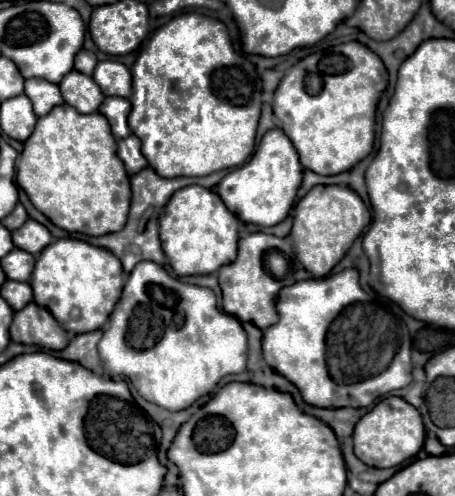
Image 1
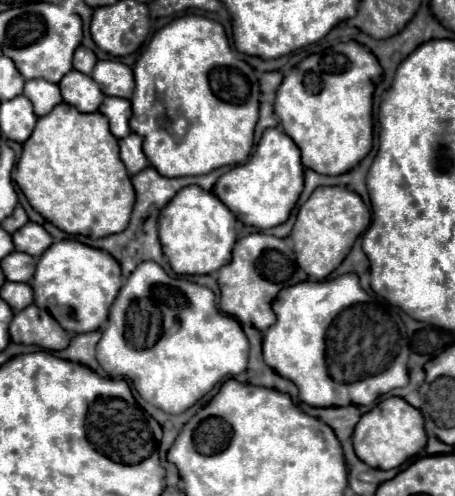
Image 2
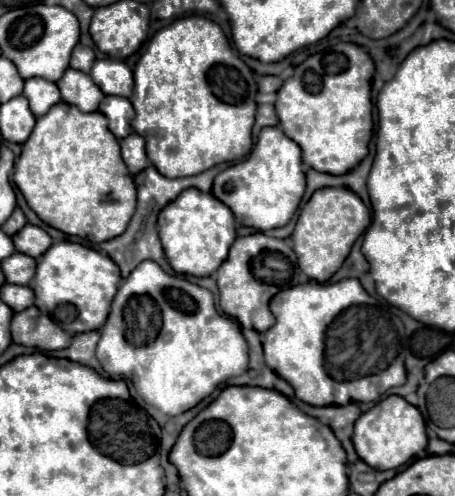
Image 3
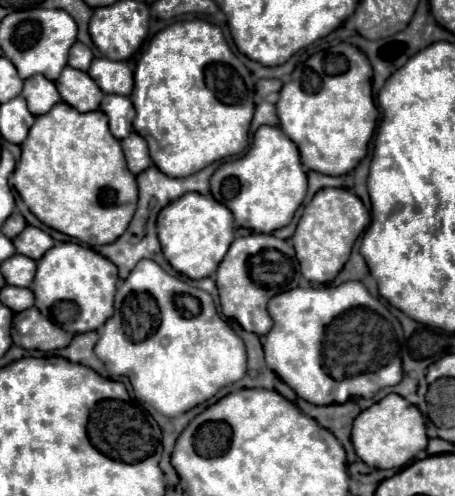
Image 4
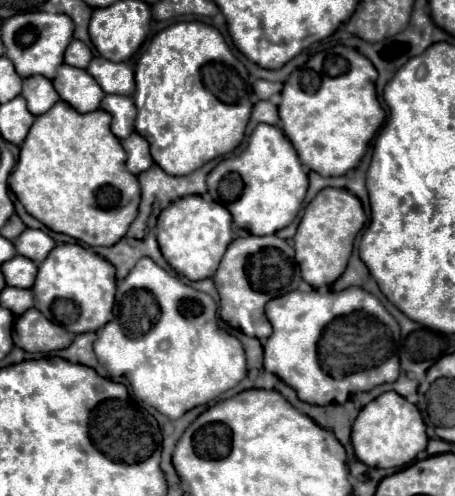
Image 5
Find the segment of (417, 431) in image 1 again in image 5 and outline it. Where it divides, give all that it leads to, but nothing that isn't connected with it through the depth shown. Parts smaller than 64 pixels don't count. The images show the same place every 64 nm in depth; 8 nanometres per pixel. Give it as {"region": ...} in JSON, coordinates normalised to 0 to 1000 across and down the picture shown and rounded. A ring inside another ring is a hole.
{"region":[[[844,790],[804,815],[774,863],[774,899],[791,931],[818,944],[884,944],[936,907],[941,879],[923,827],[870,790]]]}

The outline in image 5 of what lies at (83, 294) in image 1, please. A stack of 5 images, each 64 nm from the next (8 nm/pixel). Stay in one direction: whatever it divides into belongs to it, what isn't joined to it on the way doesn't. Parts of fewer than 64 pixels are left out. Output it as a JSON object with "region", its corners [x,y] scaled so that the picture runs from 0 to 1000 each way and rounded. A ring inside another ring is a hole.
{"region":[[[176,492],[123,496],[88,532],[84,560],[70,581],[79,621],[114,649],[141,657],[149,669],[207,669],[246,645],[246,617],[255,593],[251,536]]]}

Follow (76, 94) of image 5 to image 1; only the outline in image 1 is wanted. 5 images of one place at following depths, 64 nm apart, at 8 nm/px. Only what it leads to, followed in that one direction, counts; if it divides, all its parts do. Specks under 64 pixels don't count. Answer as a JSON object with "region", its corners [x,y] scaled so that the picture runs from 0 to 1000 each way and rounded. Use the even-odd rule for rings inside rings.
{"region":[[[167,141],[141,153],[141,161],[132,165],[132,185],[141,206],[163,214],[180,230],[215,226],[215,214],[229,202],[229,190],[215,177],[215,169],[198,153],[185,153],[180,145]]]}

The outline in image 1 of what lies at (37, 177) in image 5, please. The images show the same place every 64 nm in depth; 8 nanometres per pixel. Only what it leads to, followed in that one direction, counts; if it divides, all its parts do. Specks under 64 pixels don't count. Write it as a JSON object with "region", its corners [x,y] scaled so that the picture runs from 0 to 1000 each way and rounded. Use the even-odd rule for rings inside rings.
{"region":[[[149,210],[123,214],[105,234],[84,238],[70,274],[53,286],[44,327],[35,339],[35,367],[62,391],[75,419],[84,419],[114,452],[149,468],[189,476],[229,476],[273,460],[290,403],[286,359],[268,323],[255,315],[255,282],[237,258],[237,242],[220,226],[176,230]]]}

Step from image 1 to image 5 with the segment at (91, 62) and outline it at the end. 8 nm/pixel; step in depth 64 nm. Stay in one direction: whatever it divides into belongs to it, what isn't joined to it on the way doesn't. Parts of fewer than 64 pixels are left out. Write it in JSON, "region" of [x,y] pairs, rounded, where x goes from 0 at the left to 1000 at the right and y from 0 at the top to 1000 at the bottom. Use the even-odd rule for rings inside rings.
{"region":[[[158,81],[141,105],[141,125],[167,137],[189,137],[202,121],[198,97],[180,81]]]}

